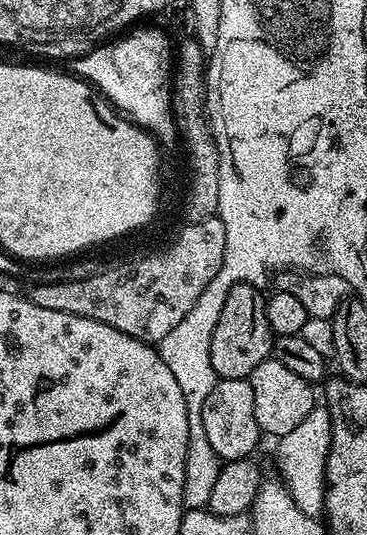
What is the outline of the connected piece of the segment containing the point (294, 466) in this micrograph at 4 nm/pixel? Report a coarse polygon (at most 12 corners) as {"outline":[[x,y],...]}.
{"outline":[[330,411],[277,438],[281,480],[312,518],[326,503]]}

